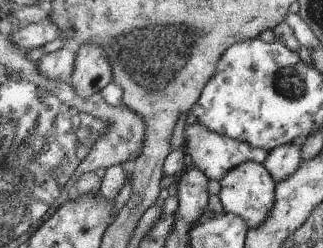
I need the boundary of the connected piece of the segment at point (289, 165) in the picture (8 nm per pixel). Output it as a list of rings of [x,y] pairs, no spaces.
[[[291,144],[278,146],[269,152],[264,165],[269,169],[274,180],[284,182],[288,176],[294,176],[302,161],[301,147]]]

